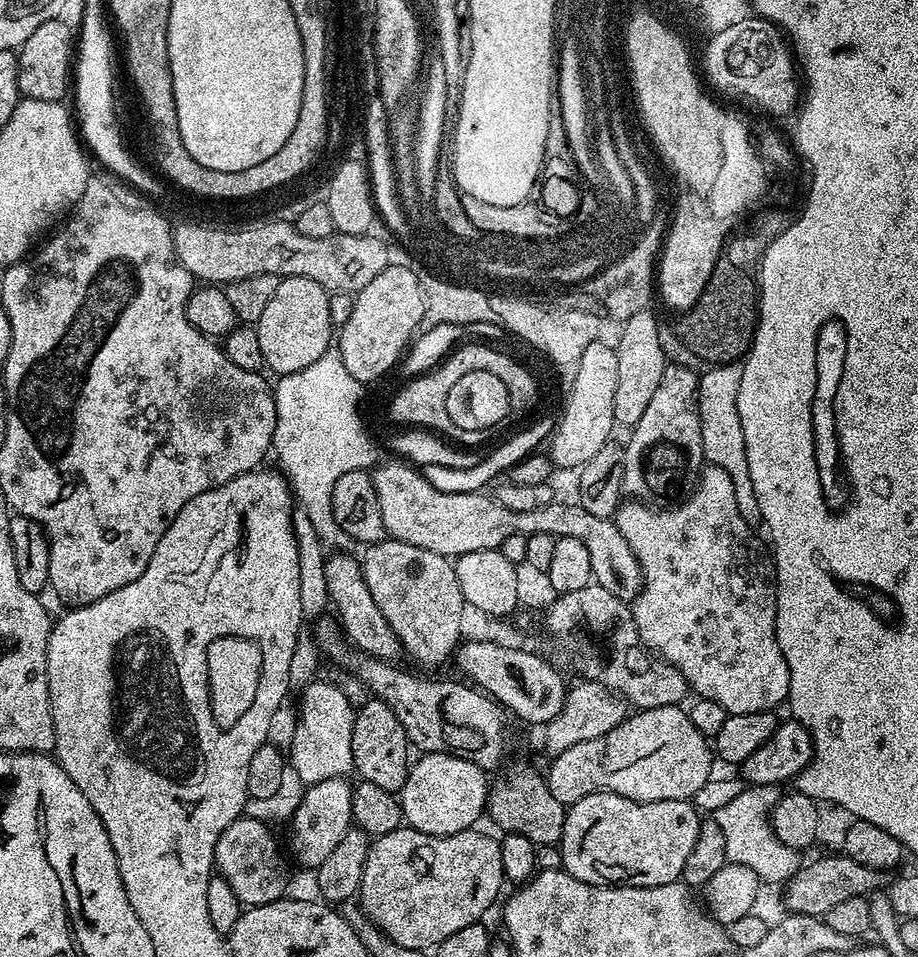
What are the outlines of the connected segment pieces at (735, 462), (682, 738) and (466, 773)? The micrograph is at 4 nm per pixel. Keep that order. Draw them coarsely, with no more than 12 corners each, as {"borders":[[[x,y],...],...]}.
{"borders":[[[742,367],[700,372],[702,450],[734,482],[738,514],[759,525],[738,418]],[[680,706],[633,711],[552,760],[562,806],[593,792],[689,801],[714,772]],[[450,752],[423,753],[398,793],[409,828],[467,832],[490,780]]]}

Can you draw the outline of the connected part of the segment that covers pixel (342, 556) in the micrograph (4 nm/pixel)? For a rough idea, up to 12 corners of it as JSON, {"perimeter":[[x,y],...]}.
{"perimeter":[[348,552],[325,559],[331,607],[347,643],[396,662],[400,640]]}

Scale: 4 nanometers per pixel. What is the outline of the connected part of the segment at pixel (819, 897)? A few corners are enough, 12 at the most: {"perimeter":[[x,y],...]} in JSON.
{"perimeter":[[843,854],[787,881],[789,913],[823,918],[846,898],[887,889],[888,872]]}

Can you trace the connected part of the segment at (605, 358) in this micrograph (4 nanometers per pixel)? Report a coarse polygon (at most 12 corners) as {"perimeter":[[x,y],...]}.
{"perimeter":[[611,343],[586,347],[550,459],[584,467],[613,439],[618,358]]}

